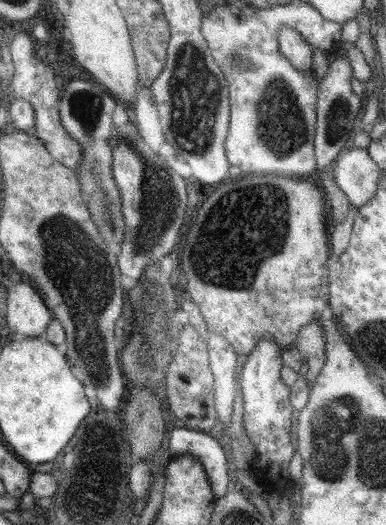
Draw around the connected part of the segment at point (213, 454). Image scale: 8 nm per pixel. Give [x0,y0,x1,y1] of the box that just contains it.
[169,424,230,496]

